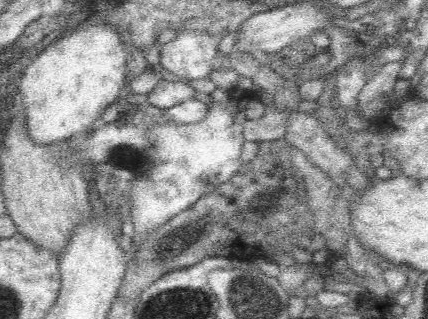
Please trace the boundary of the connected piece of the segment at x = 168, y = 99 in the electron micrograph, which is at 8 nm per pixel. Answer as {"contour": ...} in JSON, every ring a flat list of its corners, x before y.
{"contour":[[159,80,155,90,149,94,149,104,153,108,169,110,193,98,201,98,201,96,197,96,197,88,191,88,189,82,185,84,179,80]]}

